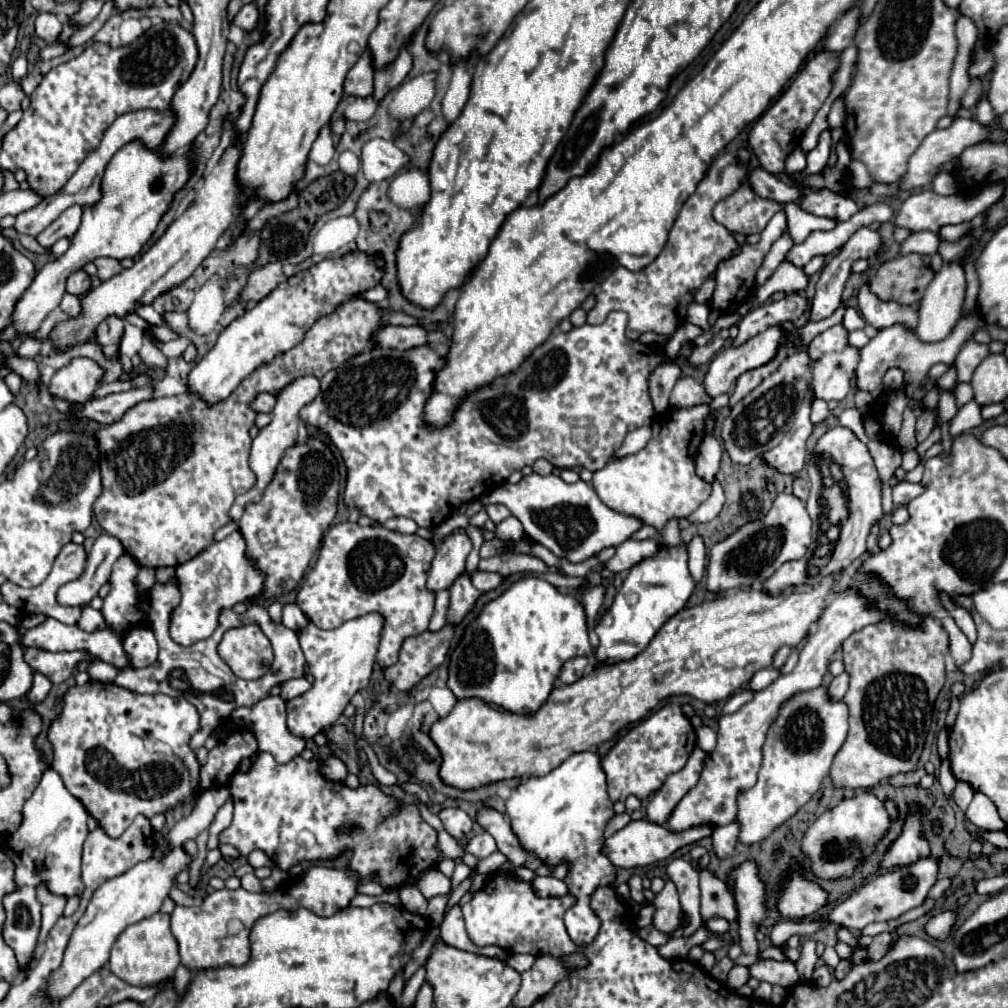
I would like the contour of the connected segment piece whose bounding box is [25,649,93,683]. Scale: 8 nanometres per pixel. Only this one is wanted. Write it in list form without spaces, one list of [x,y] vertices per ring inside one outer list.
[[[27,649],[25,661],[31,665],[33,671],[41,671],[53,683],[63,683],[75,669],[79,661],[93,659],[85,651],[71,651],[71,653],[51,653],[43,649]]]

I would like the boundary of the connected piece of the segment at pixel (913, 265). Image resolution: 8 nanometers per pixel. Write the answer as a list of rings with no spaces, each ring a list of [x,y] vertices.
[[[909,253],[885,261],[869,285],[871,291],[883,301],[913,305],[921,301],[923,291],[931,283],[933,275],[935,273],[923,265],[921,255]]]

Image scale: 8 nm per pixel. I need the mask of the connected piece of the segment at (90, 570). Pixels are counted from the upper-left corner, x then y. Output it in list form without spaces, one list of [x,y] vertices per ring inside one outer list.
[[[101,533],[87,555],[87,567],[83,575],[71,583],[65,583],[57,591],[57,603],[79,607],[89,605],[89,601],[97,595],[101,585],[109,581],[111,567],[123,555],[123,551],[125,549],[117,537]]]

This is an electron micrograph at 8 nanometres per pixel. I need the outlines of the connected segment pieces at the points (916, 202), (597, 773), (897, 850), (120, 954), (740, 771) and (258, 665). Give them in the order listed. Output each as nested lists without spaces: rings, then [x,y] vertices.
[[[995,181],[995,185],[987,185],[987,189],[979,189],[979,193],[975,193],[975,197],[963,197],[963,195],[937,195],[935,191],[921,191],[911,195],[901,211],[895,217],[895,225],[897,227],[907,227],[911,231],[933,231],[937,233],[941,225],[957,225],[963,221],[973,219],[975,215],[983,213],[985,209],[989,209],[991,205],[995,205],[1005,193],[1005,183],[1003,181]]]
[[[591,751],[575,753],[551,773],[543,777],[527,777],[511,791],[509,799],[505,801],[505,809],[511,829],[527,853],[537,855],[549,865],[569,863],[565,885],[577,901],[566,911],[564,923],[569,937],[577,945],[591,943],[595,933],[587,931],[599,927],[599,919],[589,907],[591,893],[595,893],[599,885],[613,885],[617,877],[617,867],[603,853],[603,829],[615,813],[613,801],[607,795],[601,759]]]
[[[909,815],[903,827],[901,837],[891,845],[889,853],[883,859],[883,867],[907,867],[919,859],[929,857],[929,843],[921,837],[921,819],[919,815]]]
[[[155,913],[135,925],[129,925],[115,941],[111,949],[109,969],[123,981],[135,987],[155,987],[163,979],[169,979],[175,975],[175,969],[179,967],[179,947],[169,927],[171,917],[167,913]]]
[[[845,589],[841,593],[833,593],[827,607],[823,609],[819,621],[817,621],[817,631],[807,637],[805,647],[801,649],[801,657],[797,667],[781,675],[777,681],[773,681],[767,689],[755,691],[753,699],[745,703],[737,713],[733,715],[723,715],[719,717],[719,729],[717,729],[717,747],[713,753],[705,757],[705,765],[701,771],[701,777],[693,789],[685,793],[685,797],[677,803],[677,807],[671,811],[665,827],[671,829],[673,833],[699,827],[699,825],[729,825],[735,821],[737,815],[737,793],[741,789],[749,789],[757,781],[757,771],[761,765],[761,747],[767,737],[767,729],[777,717],[781,705],[793,697],[799,691],[809,691],[815,689],[817,685],[823,683],[823,677],[829,673],[829,663],[831,655],[841,647],[841,643],[855,631],[883,621],[887,615],[873,605],[857,591],[857,589]]]
[[[241,625],[227,629],[219,643],[219,657],[241,679],[257,679],[265,675],[273,663],[273,649],[259,625]]]

